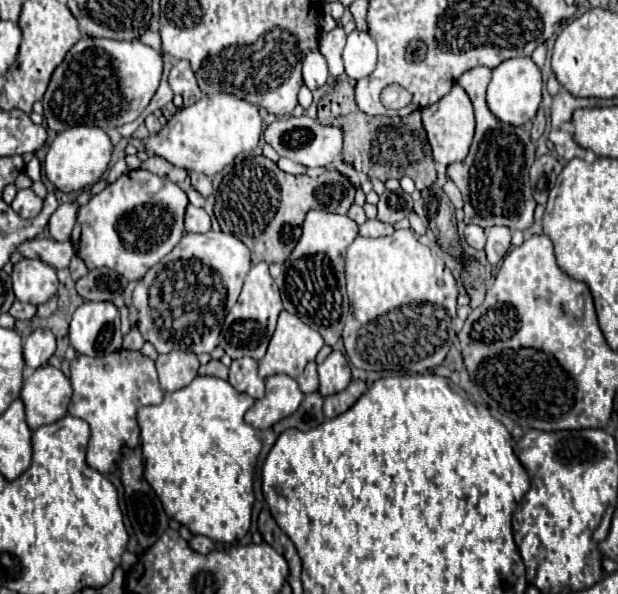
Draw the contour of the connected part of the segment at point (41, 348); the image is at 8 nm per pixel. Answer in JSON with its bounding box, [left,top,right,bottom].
[24,329,56,369]

